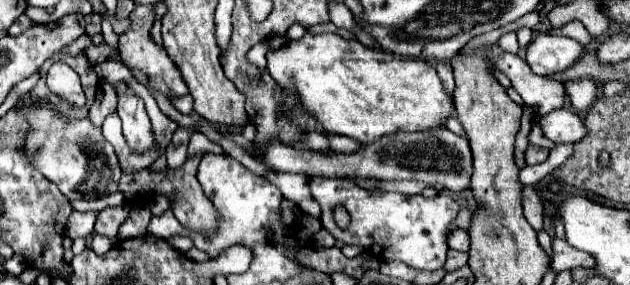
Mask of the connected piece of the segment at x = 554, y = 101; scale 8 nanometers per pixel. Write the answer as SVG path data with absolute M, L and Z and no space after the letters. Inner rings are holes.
M498 44L488 46L488 60L494 64L496 70L504 72L516 92L522 96L524 104L534 108L534 114L540 116L554 108L562 108L564 104L564 84L536 76L528 64L512 52L502 50Z

